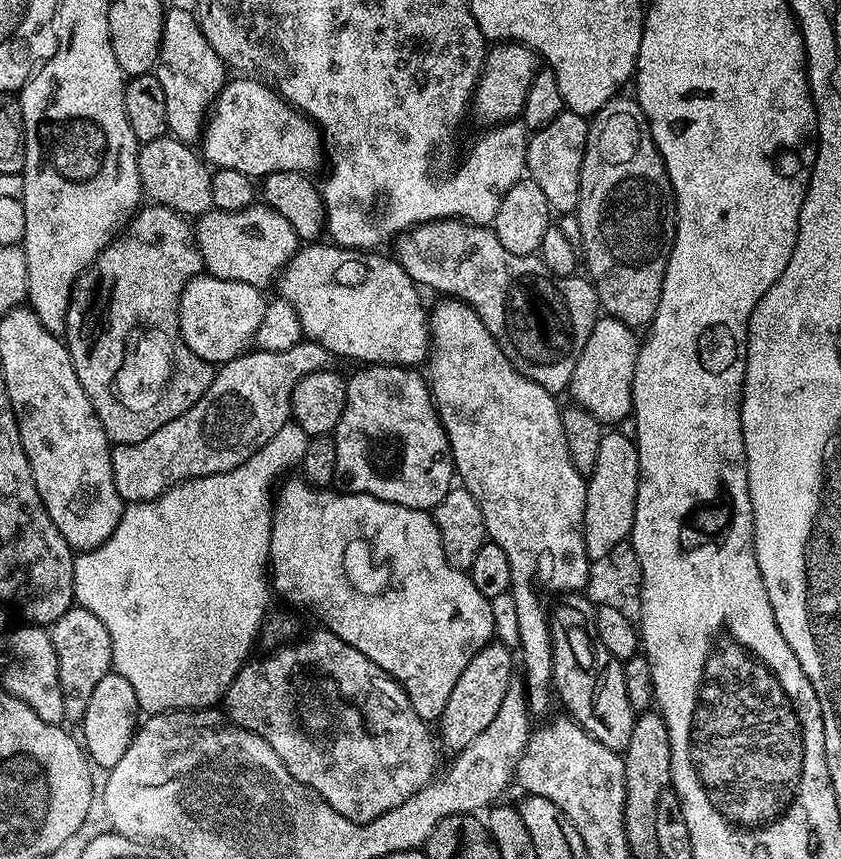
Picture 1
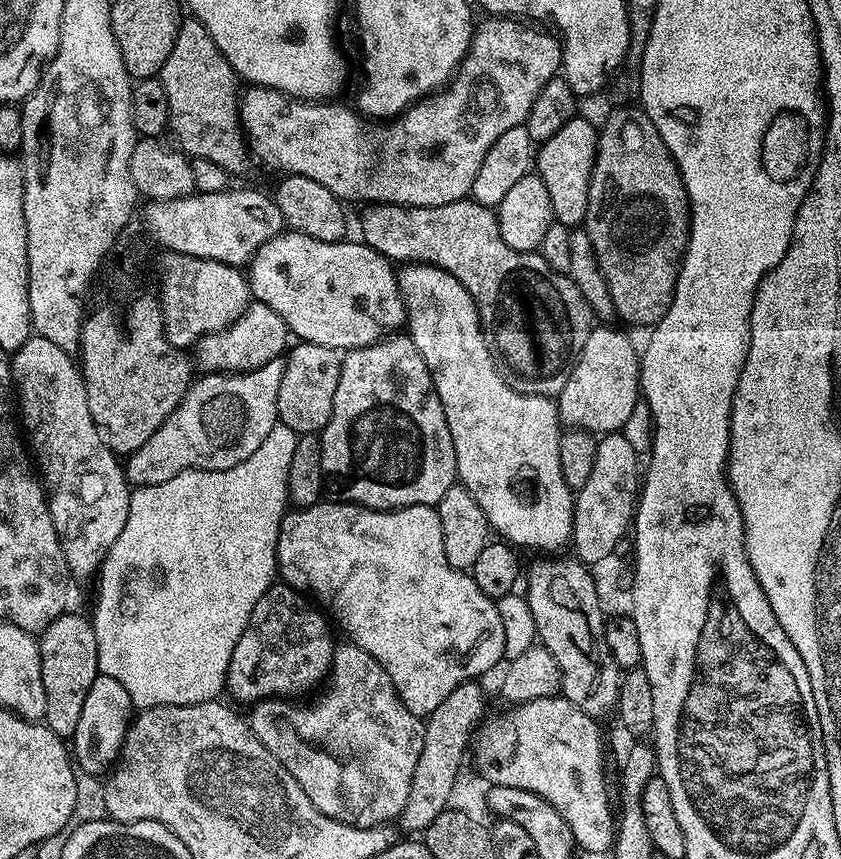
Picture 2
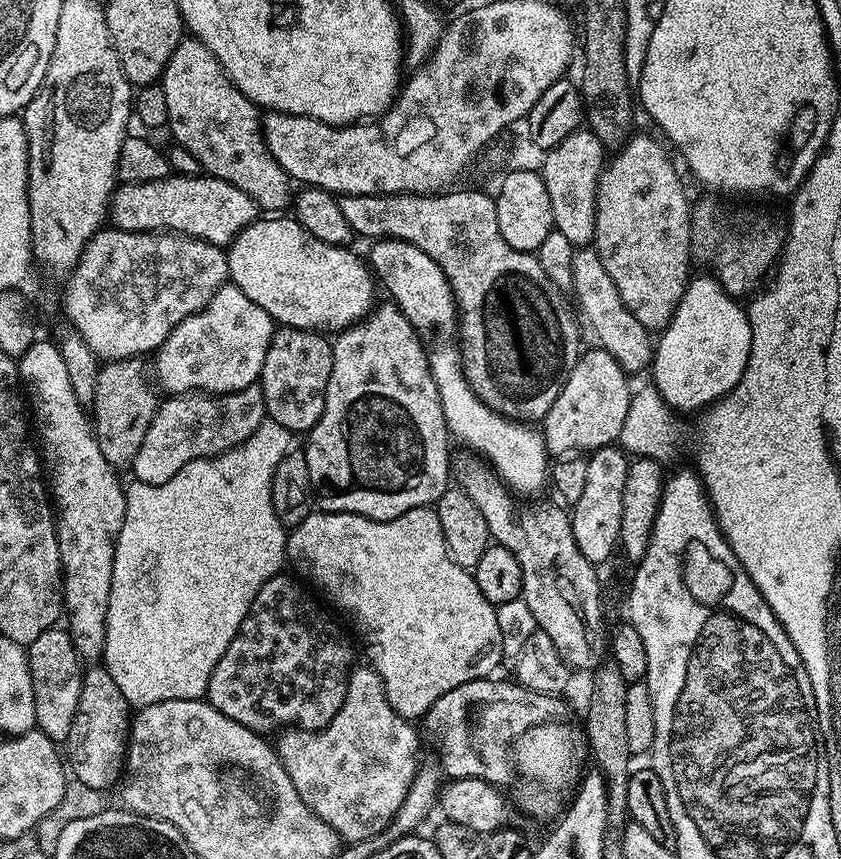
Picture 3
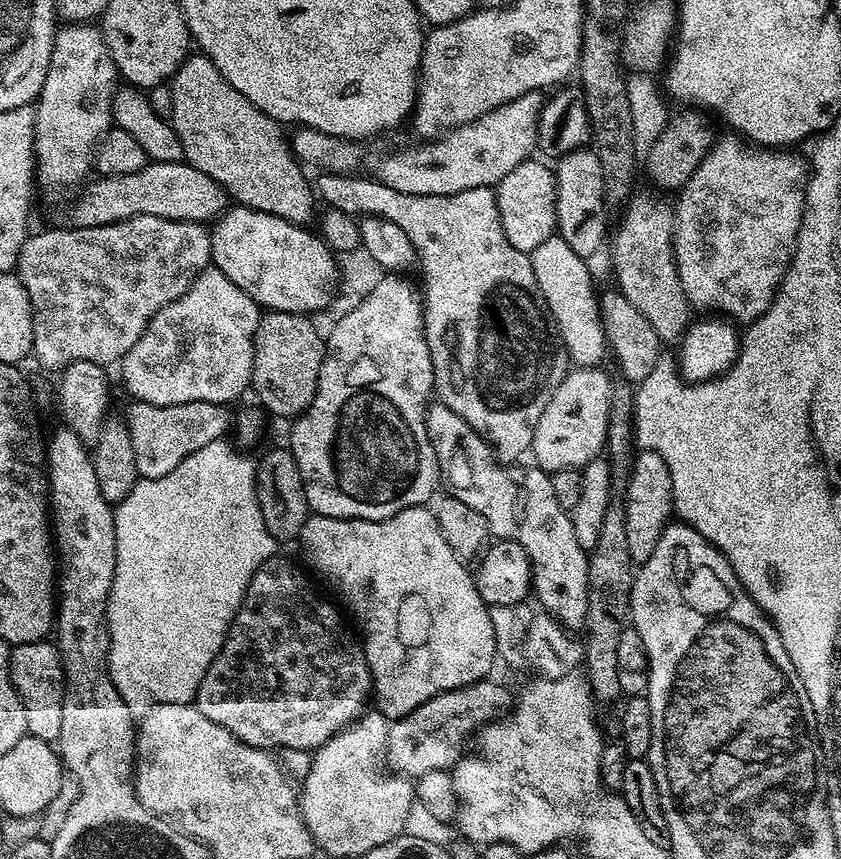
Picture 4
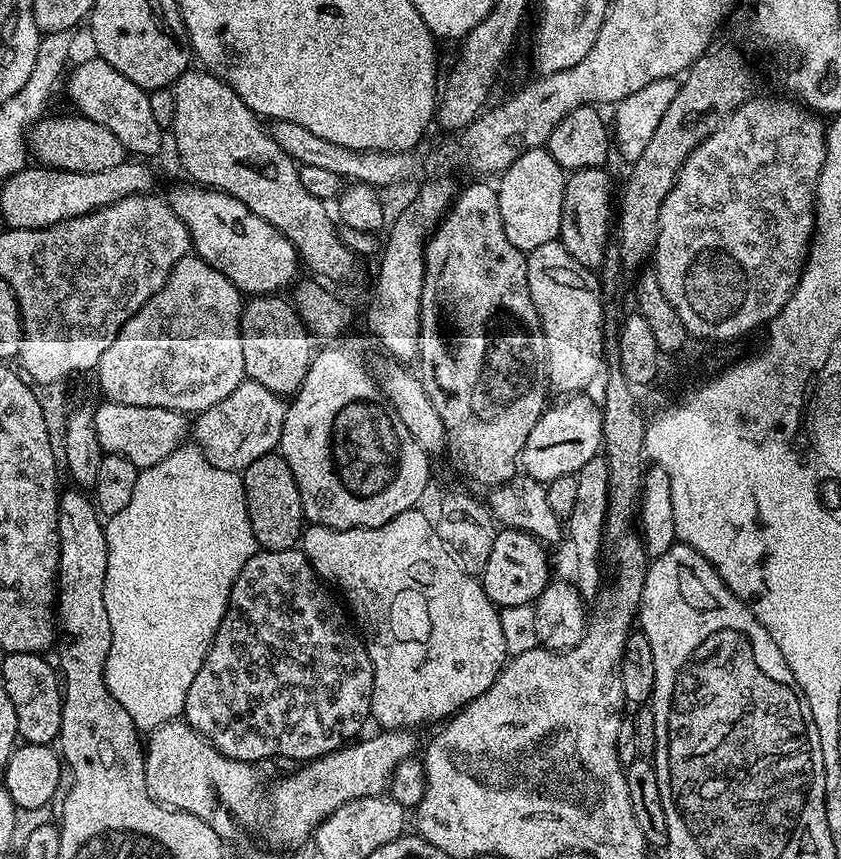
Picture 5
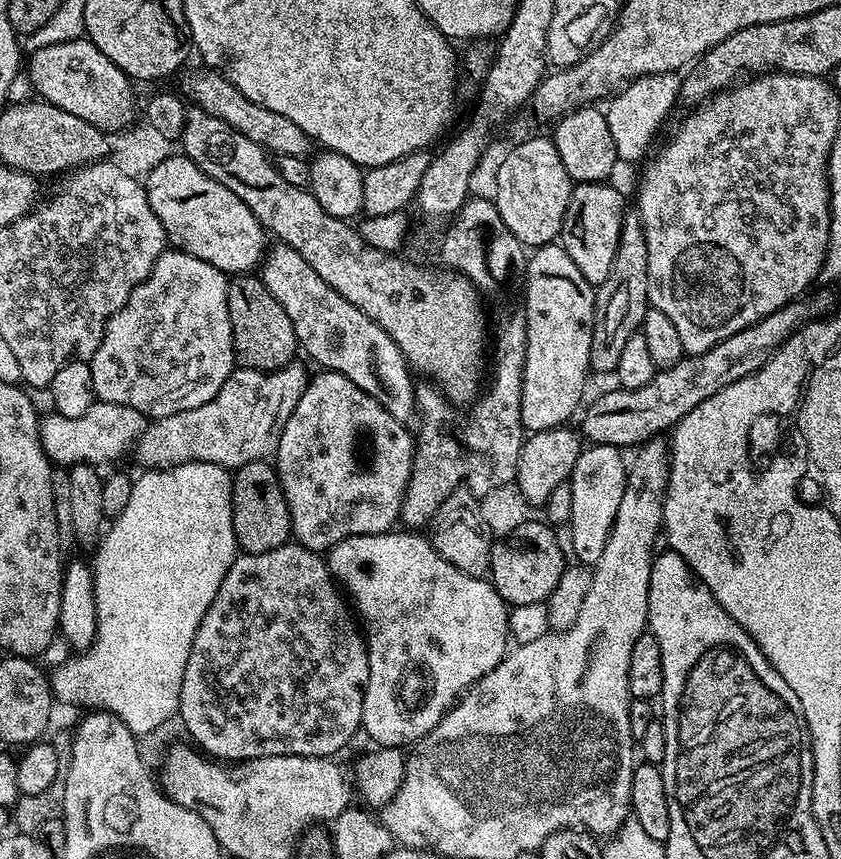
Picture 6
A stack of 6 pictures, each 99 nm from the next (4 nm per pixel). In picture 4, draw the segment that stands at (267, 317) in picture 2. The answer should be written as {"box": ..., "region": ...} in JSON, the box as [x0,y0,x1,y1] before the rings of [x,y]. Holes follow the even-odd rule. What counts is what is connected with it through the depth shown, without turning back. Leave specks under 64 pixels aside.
{"box":[118,266,261,406],"region":[[[214,266],[205,268],[198,274],[198,278],[194,278],[194,282],[186,290],[186,294],[182,294],[177,300],[170,302],[162,310],[158,310],[158,314],[154,314],[154,318],[146,326],[146,330],[140,335],[138,342],[134,342],[132,349],[125,354],[123,360],[119,361],[118,369],[120,368],[120,376],[124,379],[125,390],[132,395],[133,401],[142,404],[174,406],[186,402],[214,402],[225,406],[231,405],[231,400],[236,400],[244,391],[246,393],[249,391],[254,366],[254,334],[258,330],[261,315],[260,305],[255,304],[242,290],[238,290],[238,286],[234,286],[234,282],[230,282],[230,278],[226,278],[226,274],[222,274],[222,270],[218,270]]]}

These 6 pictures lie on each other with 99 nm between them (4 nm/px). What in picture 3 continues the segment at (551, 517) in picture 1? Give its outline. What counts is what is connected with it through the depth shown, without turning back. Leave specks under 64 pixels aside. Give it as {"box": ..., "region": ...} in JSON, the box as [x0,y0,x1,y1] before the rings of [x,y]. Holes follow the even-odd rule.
{"box":[366,238,550,496],"region":[[[380,238],[373,244],[376,245],[366,252],[367,263],[379,287],[392,295],[389,296],[391,303],[406,314],[410,326],[414,326],[416,335],[428,350],[430,370],[438,386],[438,398],[442,402],[442,414],[451,439],[461,440],[469,453],[487,461],[500,483],[513,493],[532,496],[542,491],[550,480],[550,453],[543,431],[531,423],[501,416],[474,394],[470,382],[464,377],[456,298],[438,262],[408,240]]]}

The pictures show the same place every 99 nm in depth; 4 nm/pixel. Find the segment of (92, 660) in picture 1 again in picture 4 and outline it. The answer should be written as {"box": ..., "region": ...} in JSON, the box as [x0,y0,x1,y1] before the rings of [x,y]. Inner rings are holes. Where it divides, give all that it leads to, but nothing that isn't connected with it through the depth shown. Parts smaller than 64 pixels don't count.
{"box":[8,639,64,742],"region":[[[51,639],[17,644],[9,651],[8,669],[14,690],[26,710],[27,735],[49,742],[59,741],[64,701],[64,663]]]}

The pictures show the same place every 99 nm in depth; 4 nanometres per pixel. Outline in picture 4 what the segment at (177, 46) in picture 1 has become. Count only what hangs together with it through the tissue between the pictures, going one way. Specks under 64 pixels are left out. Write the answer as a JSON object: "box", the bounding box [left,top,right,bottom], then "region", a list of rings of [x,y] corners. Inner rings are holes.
{"box":[170,54,314,226],"region":[[[192,54],[187,60],[183,60],[180,68],[172,75],[170,87],[174,94],[170,123],[182,142],[184,160],[194,166],[194,170],[202,170],[202,174],[214,178],[214,182],[218,182],[218,186],[222,186],[237,205],[286,218],[292,224],[304,226],[309,223],[307,220],[312,216],[314,192],[310,187],[310,180],[304,177],[305,169],[292,154],[285,129],[277,120],[258,110],[254,102],[238,94],[238,90],[234,90],[234,86],[230,86],[226,78],[222,78],[212,59],[203,54]]]}

